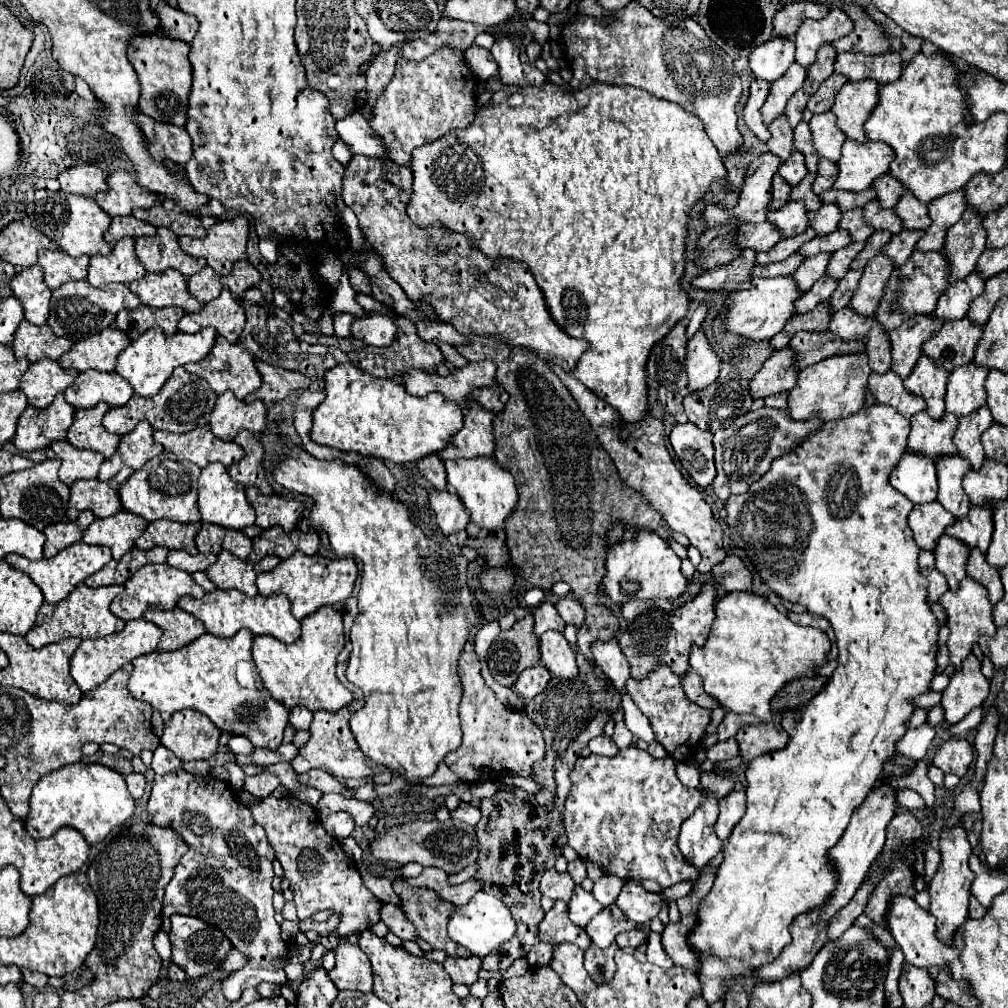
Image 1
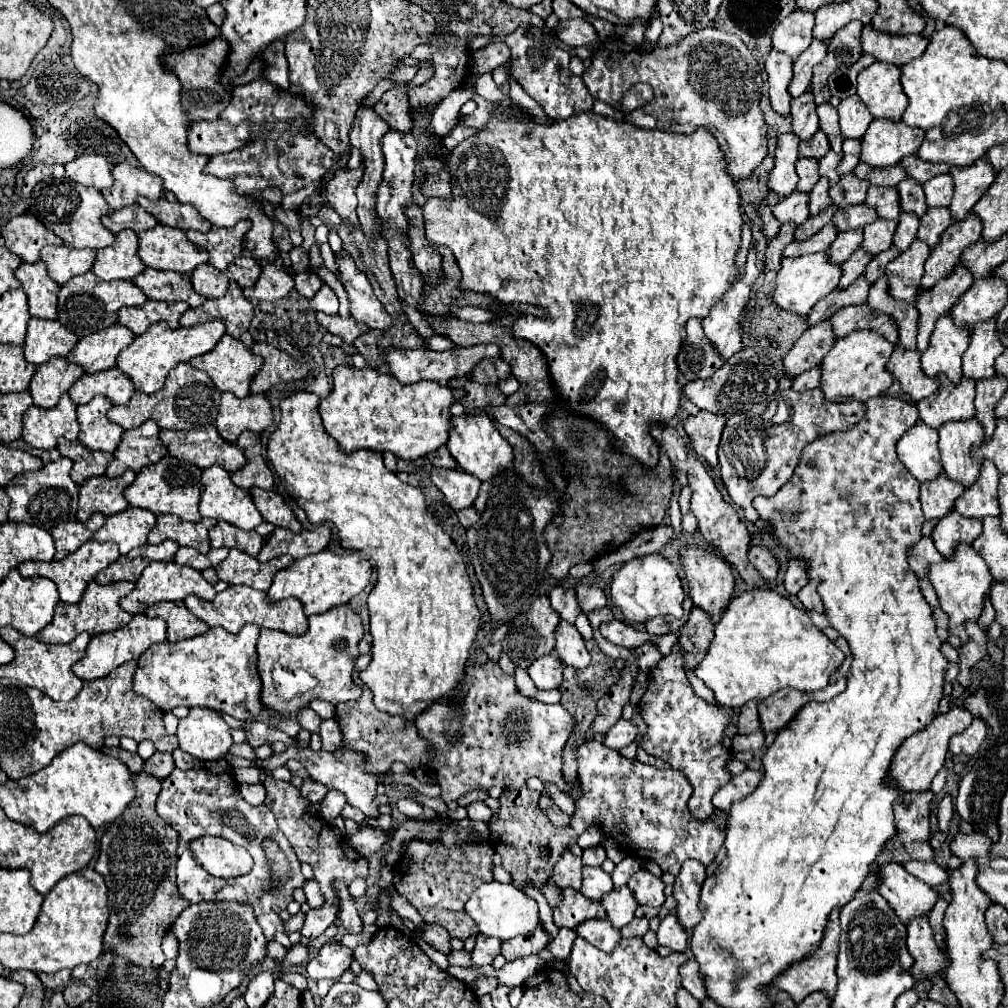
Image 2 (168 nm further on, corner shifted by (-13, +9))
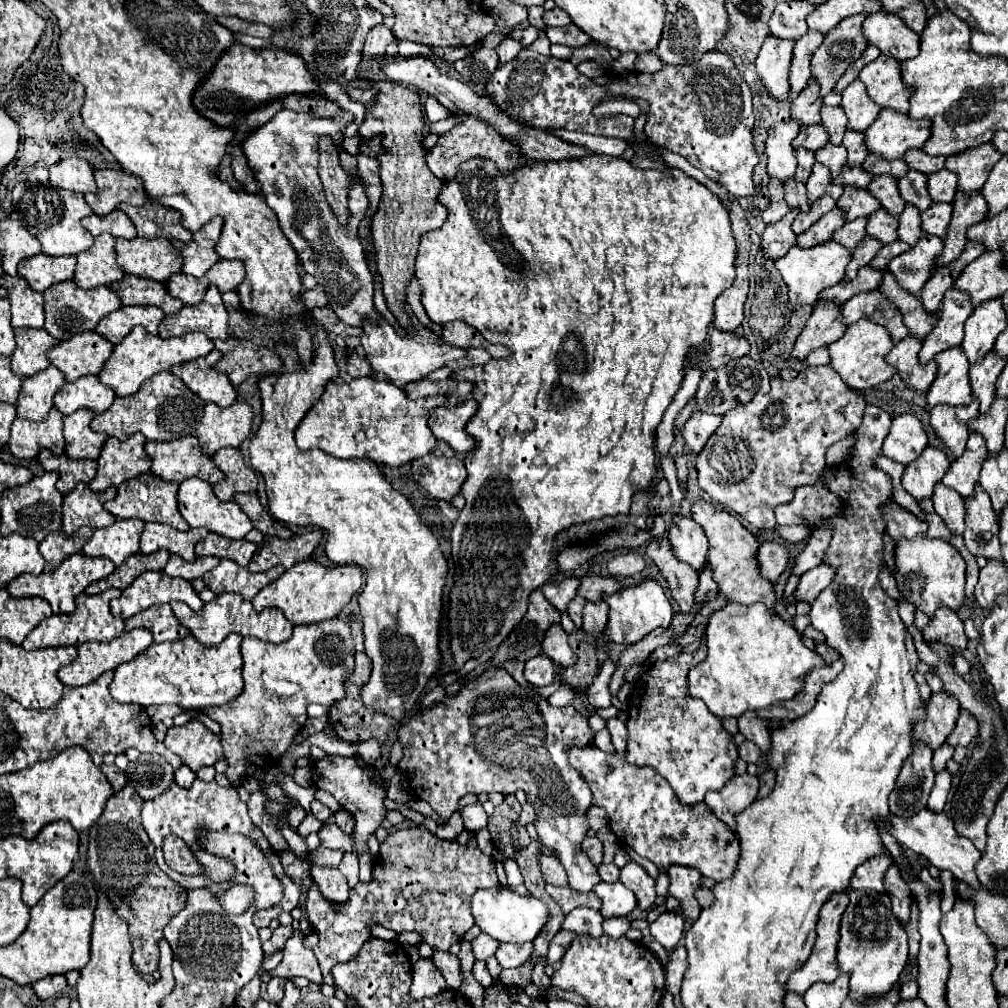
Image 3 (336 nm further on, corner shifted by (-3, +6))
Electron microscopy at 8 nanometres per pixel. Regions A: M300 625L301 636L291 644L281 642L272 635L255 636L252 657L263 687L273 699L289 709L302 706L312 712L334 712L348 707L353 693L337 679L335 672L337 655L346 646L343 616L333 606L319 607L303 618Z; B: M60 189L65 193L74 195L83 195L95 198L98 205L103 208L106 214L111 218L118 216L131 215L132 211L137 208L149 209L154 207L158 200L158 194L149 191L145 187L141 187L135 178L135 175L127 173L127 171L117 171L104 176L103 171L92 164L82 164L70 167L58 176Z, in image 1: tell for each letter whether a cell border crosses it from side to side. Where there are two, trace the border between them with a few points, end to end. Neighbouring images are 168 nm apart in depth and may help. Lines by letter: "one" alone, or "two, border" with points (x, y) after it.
A: one
B: two, border (106, 176), (107, 189), (104, 192), (100, 191), (93, 197)

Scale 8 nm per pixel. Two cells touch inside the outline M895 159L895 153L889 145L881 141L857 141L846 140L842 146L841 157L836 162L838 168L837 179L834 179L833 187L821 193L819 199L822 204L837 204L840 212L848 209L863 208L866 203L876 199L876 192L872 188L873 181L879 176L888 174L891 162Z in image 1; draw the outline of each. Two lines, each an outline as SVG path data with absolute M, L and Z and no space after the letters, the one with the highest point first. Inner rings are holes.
M846 140L842 146L841 157L836 162L838 168L837 179L834 179L833 189L835 191L849 191L859 193L865 189L872 188L873 181L879 176L888 174L891 162L895 159L895 153L889 145L881 141L857 141Z
M831 188L821 193L819 199L822 204L837 204L840 212L848 211L848 209L863 208L866 203L876 199L876 192L873 188L865 189L859 193L849 191L835 191Z

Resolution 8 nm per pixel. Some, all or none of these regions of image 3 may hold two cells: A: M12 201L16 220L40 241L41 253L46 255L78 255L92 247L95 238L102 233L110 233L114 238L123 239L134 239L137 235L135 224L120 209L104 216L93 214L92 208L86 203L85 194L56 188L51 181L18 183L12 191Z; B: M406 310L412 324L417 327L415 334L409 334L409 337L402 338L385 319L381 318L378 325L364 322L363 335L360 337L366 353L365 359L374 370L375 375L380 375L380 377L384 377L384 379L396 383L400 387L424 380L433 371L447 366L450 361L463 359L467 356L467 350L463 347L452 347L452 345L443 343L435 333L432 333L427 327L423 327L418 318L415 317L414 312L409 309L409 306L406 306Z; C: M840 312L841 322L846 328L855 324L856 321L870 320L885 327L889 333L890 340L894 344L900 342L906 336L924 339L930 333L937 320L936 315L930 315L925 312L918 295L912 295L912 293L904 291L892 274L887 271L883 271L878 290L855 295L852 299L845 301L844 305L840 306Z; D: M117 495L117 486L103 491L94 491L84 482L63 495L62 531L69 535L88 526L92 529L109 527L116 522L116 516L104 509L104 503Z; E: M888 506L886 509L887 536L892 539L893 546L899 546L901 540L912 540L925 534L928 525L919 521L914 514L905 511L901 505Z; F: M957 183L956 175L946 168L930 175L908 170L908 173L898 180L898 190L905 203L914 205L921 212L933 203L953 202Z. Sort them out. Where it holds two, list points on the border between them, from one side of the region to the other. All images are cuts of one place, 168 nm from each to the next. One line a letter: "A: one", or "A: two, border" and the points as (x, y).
A: two, border (93, 214), (86, 215), (80, 223), (94, 238)
B: one
C: two, border (879, 290), (899, 312), (909, 335)
D: one
E: one
F: two, border (927, 175), (926, 189), (929, 198), (933, 202)

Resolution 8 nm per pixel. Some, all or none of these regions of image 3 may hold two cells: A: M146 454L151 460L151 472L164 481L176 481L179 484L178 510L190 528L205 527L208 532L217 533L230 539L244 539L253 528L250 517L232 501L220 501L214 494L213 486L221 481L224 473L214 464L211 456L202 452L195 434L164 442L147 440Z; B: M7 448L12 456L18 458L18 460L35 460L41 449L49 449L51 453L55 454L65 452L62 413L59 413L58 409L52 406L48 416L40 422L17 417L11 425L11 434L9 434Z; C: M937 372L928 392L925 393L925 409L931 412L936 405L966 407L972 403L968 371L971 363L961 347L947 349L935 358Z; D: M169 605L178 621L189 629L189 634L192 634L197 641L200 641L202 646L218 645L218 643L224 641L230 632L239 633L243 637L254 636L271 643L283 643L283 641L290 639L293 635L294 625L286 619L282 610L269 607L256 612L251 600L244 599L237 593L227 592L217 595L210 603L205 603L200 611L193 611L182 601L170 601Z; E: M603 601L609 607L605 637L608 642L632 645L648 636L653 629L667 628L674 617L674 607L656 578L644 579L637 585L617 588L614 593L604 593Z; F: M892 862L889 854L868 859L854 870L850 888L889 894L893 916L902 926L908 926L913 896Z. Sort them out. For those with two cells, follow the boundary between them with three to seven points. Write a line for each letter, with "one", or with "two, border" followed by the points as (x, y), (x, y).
A: two, border (179, 484), (185, 478), (198, 476), (207, 480), (212, 486)
B: one
C: one
D: one
E: one
F: two, border (891, 863), (884, 875), (884, 887), (888, 893)

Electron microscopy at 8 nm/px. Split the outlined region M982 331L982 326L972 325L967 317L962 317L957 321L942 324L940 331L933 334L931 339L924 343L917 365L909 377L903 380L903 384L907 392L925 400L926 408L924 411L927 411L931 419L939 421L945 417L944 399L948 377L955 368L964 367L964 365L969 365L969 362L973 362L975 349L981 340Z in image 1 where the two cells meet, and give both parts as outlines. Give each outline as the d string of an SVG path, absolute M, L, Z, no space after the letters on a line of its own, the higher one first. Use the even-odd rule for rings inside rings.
M967 317L942 324L940 331L924 343L922 354L951 374L955 368L973 362L982 331L982 326L972 325Z
M921 354L913 372L903 380L907 392L925 400L924 411L927 411L931 419L939 421L945 417L944 399L949 375L945 368L937 367L932 359Z

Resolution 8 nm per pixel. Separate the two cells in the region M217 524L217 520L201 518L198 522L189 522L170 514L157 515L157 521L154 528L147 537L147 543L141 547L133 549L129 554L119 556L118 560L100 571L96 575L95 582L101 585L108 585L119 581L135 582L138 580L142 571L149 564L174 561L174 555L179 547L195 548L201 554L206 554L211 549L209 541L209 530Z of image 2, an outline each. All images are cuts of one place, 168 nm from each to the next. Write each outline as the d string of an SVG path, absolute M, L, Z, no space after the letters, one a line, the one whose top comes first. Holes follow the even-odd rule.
M170 514L157 515L154 528L147 537L147 544L158 545L166 540L173 540L179 547L195 548L201 554L211 549L209 530L217 520L201 518L198 522L189 522Z
M166 540L158 545L145 544L133 549L129 554L119 556L118 560L100 571L95 582L108 585L119 581L135 582L149 564L174 561L179 544Z

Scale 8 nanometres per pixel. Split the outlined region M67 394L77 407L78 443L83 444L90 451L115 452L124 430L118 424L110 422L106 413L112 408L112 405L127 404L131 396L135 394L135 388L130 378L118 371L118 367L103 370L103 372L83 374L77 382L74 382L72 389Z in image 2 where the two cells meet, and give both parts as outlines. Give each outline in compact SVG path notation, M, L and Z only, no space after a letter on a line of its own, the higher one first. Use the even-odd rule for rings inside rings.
M114 367L103 372L83 374L67 394L76 407L89 404L92 398L98 396L110 399L112 405L122 405L130 401L135 388L130 378Z
M105 396L92 398L89 404L77 406L78 443L90 451L116 451L124 430L106 417L110 408L112 403Z

